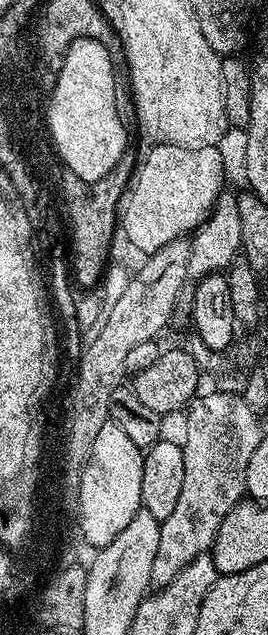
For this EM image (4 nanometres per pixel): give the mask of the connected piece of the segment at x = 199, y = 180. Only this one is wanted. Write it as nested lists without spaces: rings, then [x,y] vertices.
[[[157,143],[151,148],[148,156],[139,160],[138,166],[128,178],[126,189],[120,198],[118,225],[126,229],[127,236],[138,248],[153,255],[162,245],[175,239],[191,236],[196,228],[212,214],[212,206],[220,192],[225,190],[224,159],[220,156],[221,148],[214,147],[183,147],[169,143]]]

